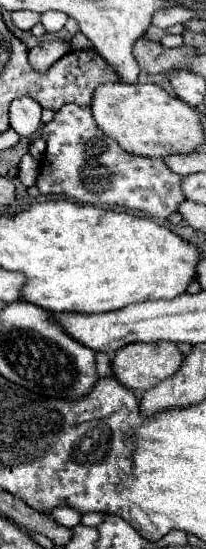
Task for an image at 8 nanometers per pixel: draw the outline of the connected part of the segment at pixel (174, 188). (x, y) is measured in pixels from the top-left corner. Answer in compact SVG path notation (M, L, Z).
M67 104L55 112L53 120L45 124L41 132L43 140L47 142L47 150L41 158L41 174L37 180L37 188L41 194L65 194L75 198L81 204L95 204L95 206L121 206L135 214L145 214L147 218L165 220L169 218L179 202L183 202L181 194L181 176L171 172L161 158L145 158L137 154L129 154L121 150L111 138L107 138L95 124L91 110L81 108L77 104Z

